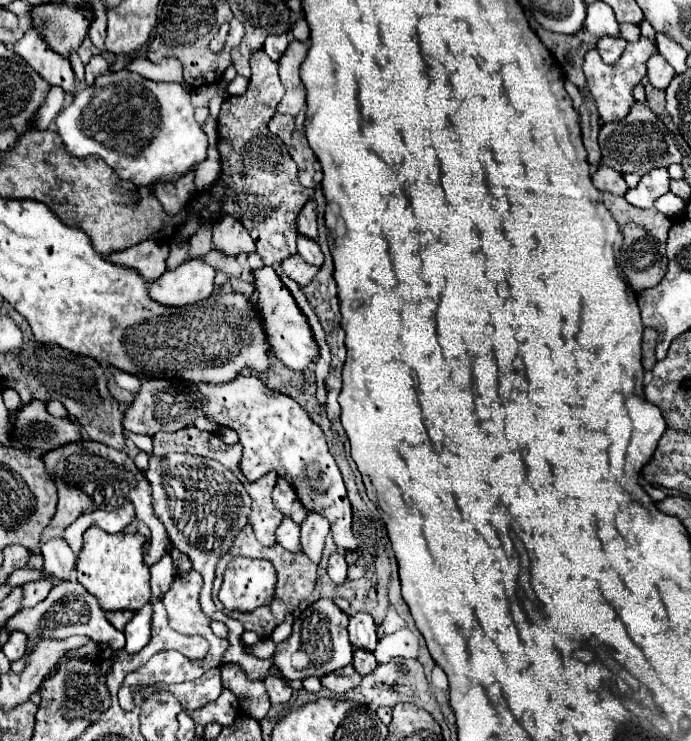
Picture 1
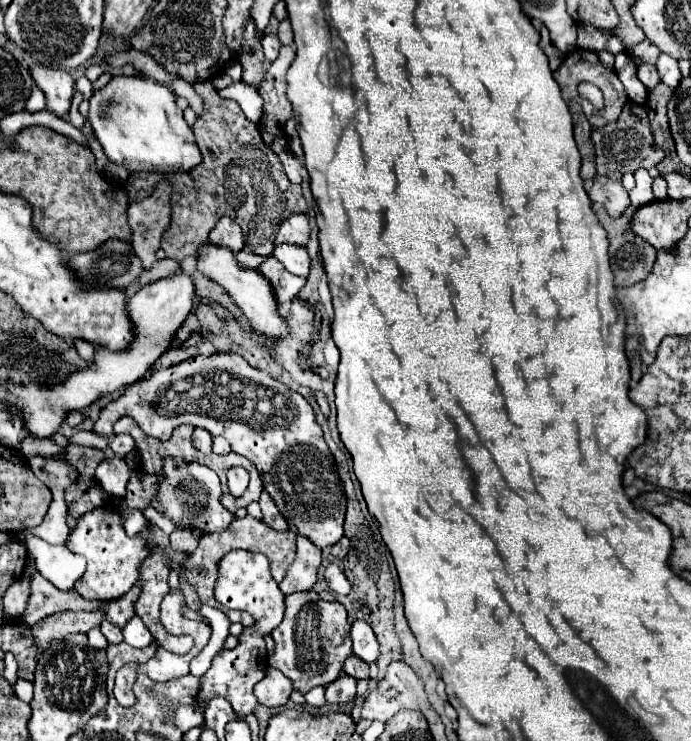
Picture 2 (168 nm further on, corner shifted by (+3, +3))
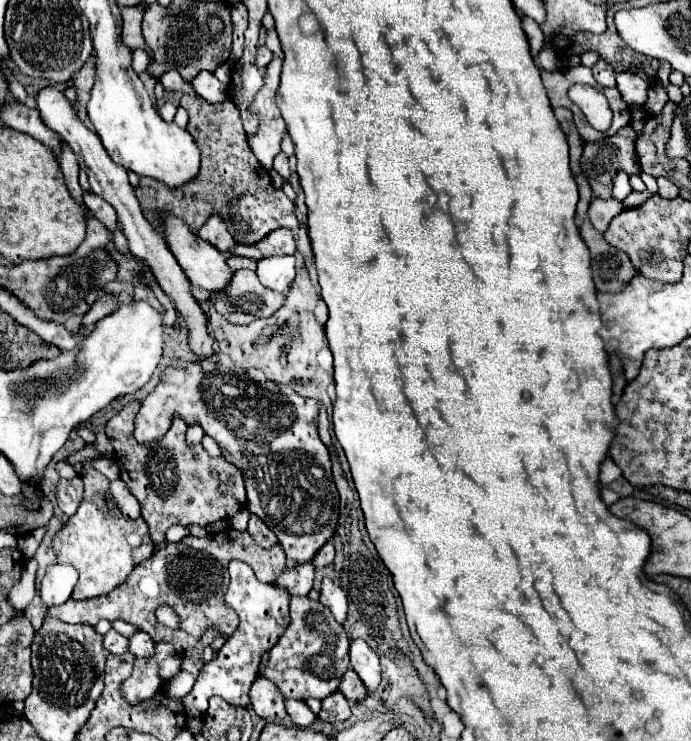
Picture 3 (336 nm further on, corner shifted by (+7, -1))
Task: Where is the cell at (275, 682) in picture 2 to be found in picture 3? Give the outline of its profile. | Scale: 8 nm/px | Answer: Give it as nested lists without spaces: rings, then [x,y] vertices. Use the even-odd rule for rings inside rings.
[[[259,677],[251,687],[251,707],[261,719],[283,719],[287,715],[283,697],[277,693],[275,685],[265,677]]]

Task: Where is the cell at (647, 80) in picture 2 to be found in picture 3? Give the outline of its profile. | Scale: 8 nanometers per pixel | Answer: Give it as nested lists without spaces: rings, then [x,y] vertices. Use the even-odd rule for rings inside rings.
[[[617,73],[617,89],[627,105],[645,105],[649,85],[637,73]]]

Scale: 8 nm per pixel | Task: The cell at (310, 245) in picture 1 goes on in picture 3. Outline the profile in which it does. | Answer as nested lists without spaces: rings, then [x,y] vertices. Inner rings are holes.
[[[265,257],[257,263],[259,281],[271,291],[287,291],[291,281],[295,279],[295,257]]]

